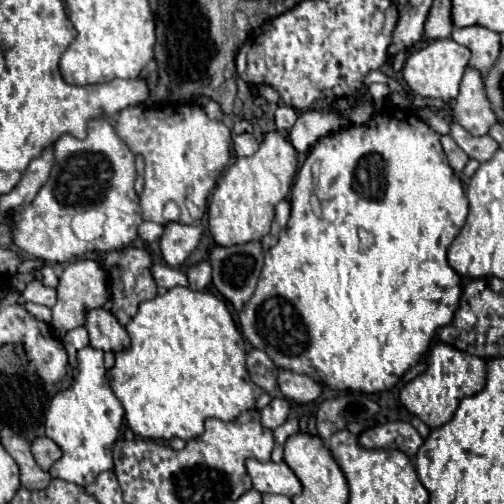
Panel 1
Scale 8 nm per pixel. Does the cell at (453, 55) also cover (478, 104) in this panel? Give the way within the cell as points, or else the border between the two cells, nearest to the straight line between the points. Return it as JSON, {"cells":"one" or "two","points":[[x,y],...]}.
{"cells":"two","points":[[451,102],[454,102],[457,99],[457,96],[459,95],[461,80],[463,79],[465,70],[468,68],[468,66]]}

